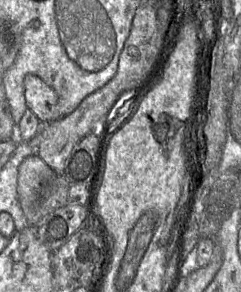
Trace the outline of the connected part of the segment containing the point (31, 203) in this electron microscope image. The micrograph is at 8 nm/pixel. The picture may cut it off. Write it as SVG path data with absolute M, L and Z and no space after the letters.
M38 155L27 157L19 166L17 193L20 206L30 226L39 227L42 216L40 212L41 200L52 193L52 182L57 178L57 174Z

